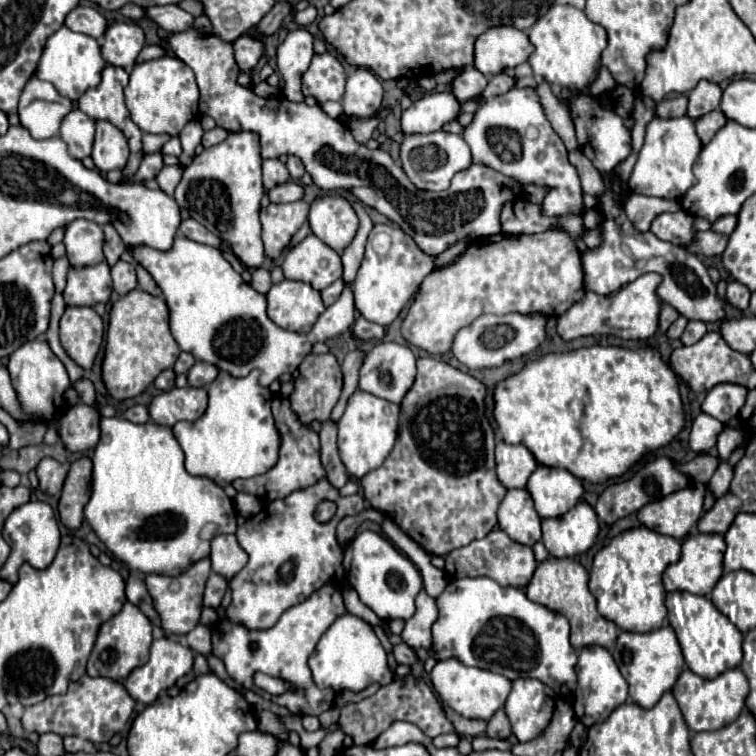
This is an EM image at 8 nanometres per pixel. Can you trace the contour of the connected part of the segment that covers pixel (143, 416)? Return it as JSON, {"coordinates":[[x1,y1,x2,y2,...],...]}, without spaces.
{"coordinates":[[135,405,135,407,129,407,125,411,125,417,133,423,147,423,149,421,149,411,145,405]]}

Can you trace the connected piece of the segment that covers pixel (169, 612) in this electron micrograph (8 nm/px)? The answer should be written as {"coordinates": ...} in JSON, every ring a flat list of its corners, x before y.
{"coordinates":[[203,557,203,559,195,561,187,571,183,571,177,577,155,575,155,573,145,577,147,591,153,597,155,609,161,615,161,627,165,633,183,635,183,633,189,633,199,623,201,609,203,609,203,591,205,591,205,583,207,583,209,573,211,573,211,559]]}

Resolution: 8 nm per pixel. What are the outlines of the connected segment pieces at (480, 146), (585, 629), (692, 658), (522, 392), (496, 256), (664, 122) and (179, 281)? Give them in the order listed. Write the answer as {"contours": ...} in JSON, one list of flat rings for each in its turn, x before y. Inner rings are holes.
{"contours":[[[531,87,511,89,483,103,475,111,473,121,465,127,463,139,471,147,473,163,483,163,507,177,521,181,523,185,531,183,549,185,551,193,547,193,547,197,541,203,545,215,551,217,551,215,565,215,569,211,573,213,583,211,577,171,569,163,567,149,565,145,561,145,561,137,549,125,543,107,539,105,539,99]],[[547,557,541,561,533,573,533,579,527,585,527,597,535,603,541,603,549,607,551,611,557,611,565,615,571,623,571,645,575,649,587,647,587,645,601,645,611,649,617,639,617,625,613,621,607,621,603,615,597,611,597,601,593,593,587,587,589,575,581,563,575,559,555,559]],[[673,591,667,593,665,605,669,609,669,623,677,633,685,663,691,671,703,675,705,679,713,679,715,675,719,675,719,671,727,671,741,663,743,633,721,611,717,611,717,607,705,595]],[[594,345,569,353,543,355,525,363,519,373,499,381,493,389,493,401,495,421,505,443,523,443,541,465,563,467,575,477,591,483,621,477,647,451,665,447,683,427,679,383,675,383,675,373,651,347,633,350,622,346]],[[499,233,475,239,453,263,433,269,419,285,401,331,407,343,431,355,443,355,451,351,457,331,471,325,483,313,507,315,519,311,555,317,565,313,583,295,581,253,567,233]],[[687,115,677,119,653,117,645,129,645,145,639,151,637,163,629,177,629,191,637,195,681,199,695,185,695,175,691,167,699,151,701,151,701,141,695,133,695,121,691,117]],[[175,235,173,239,173,247,169,251,155,251,153,247,147,245,139,245,139,247,131,247,133,259,143,265,151,277,155,279,155,283,159,285,159,289,165,295,165,301,169,305,171,311,171,333,175,337,175,341,179,343,181,351,191,353,193,357,213,363,215,367,219,367,221,371,231,373,233,377,245,377,249,375,253,369,259,369,259,383,261,385,269,385,271,381,279,379,279,375,283,373,293,373,301,361,311,353,313,343,317,341,327,341,335,335,341,335,343,331,347,331,353,321,355,321,355,305,353,305,353,289,351,283,345,283,341,297,329,305,323,315,319,315,315,327,309,333,293,333,293,331,285,331,281,327,277,327,265,313,267,309,267,299,265,295,257,293,251,285,247,285,239,273,233,271,231,263,221,255,221,251,217,247,207,247,203,243,195,243,187,237]]]}

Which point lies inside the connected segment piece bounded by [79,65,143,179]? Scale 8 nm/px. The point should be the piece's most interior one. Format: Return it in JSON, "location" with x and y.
{"location":[106,101]}

